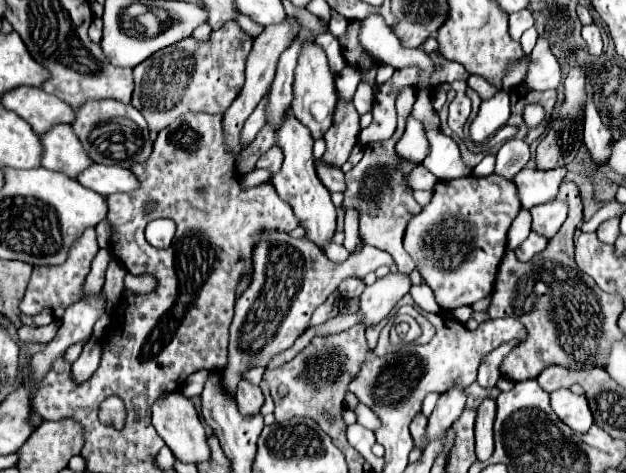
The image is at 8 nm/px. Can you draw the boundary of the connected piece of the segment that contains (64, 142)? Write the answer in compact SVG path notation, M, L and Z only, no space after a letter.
M67 124L55 126L53 130L49 130L49 134L43 134L41 144L45 148L41 166L47 170L63 172L69 178L77 178L93 164L77 134Z

